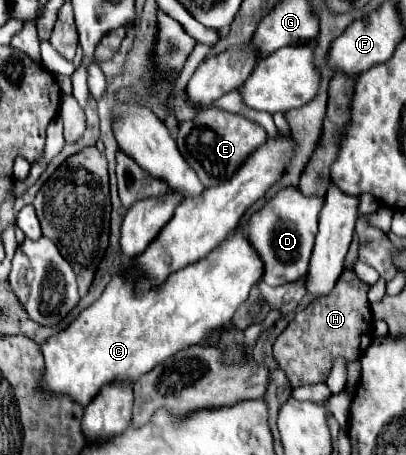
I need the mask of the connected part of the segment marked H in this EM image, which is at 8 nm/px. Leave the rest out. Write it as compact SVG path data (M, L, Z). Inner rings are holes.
M347 268L339 276L333 292L327 298L319 298L311 302L305 310L297 312L289 326L277 336L273 344L273 356L279 368L289 378L291 388L325 382L337 358L355 360L363 356L367 344L365 340L371 336L367 292L369 286L361 282L351 268ZM361 326L367 326L367 336L363 336Z

